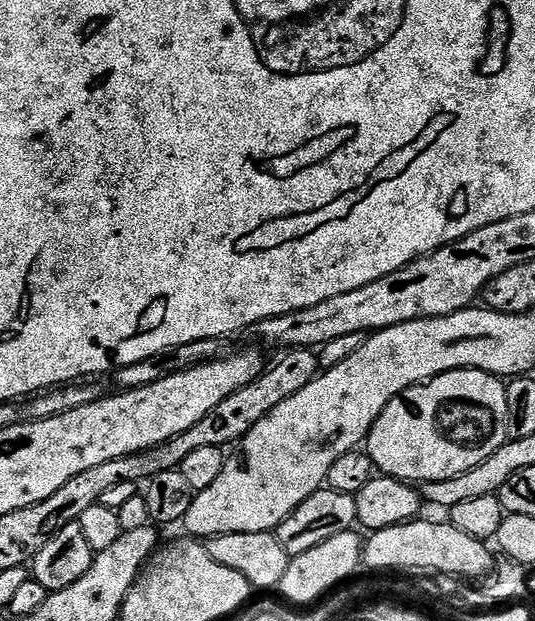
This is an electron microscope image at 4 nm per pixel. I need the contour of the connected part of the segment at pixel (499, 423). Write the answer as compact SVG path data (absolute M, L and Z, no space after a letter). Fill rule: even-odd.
M459 368L458 370L450 370L446 374L436 376L433 380L428 380L424 384L415 384L413 388L407 388L402 394L398 394L390 402L390 406L386 406L386 410L382 410L382 414L378 414L378 422L374 422L374 426L370 430L366 441L366 451L369 458L372 459L372 467L377 473L385 476L392 476L395 480L403 480L405 482L427 482L430 480L445 480L446 478L454 478L458 474L462 474L466 470L470 470L474 466L478 466L486 458L490 458L490 454L494 454L508 440L508 390L505 381L498 376L492 376L488 372L483 372L477 368Z

